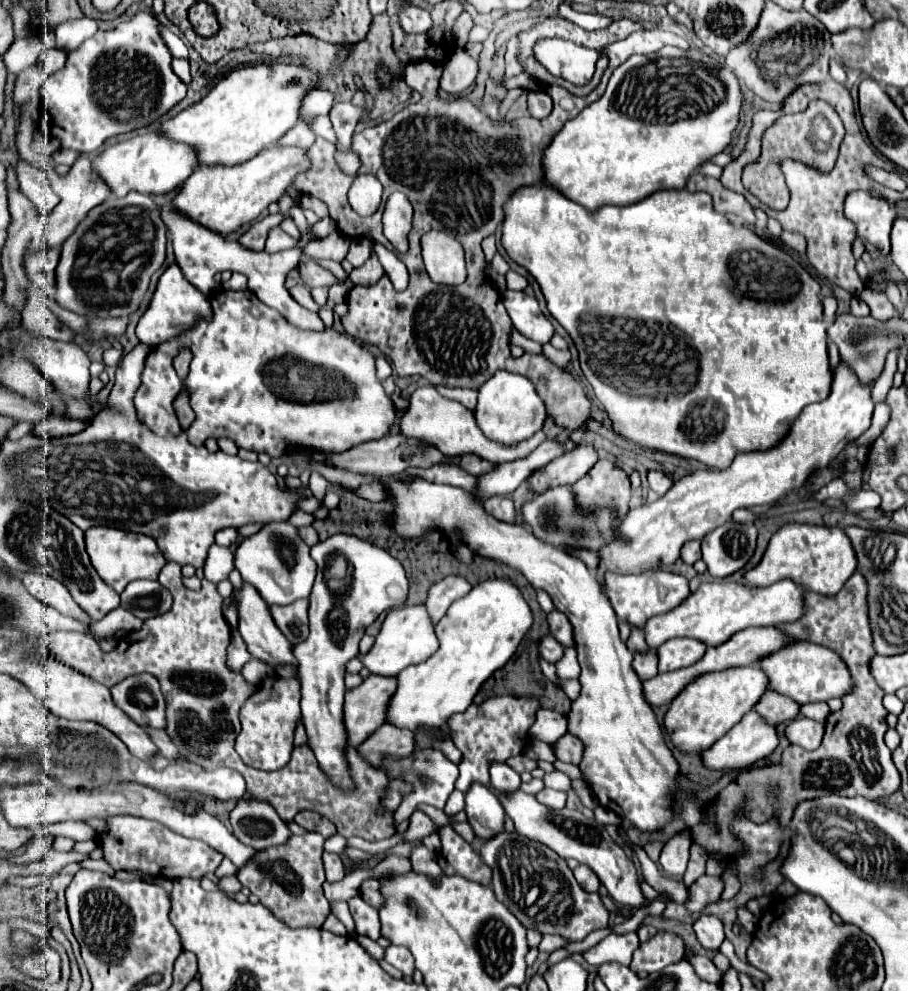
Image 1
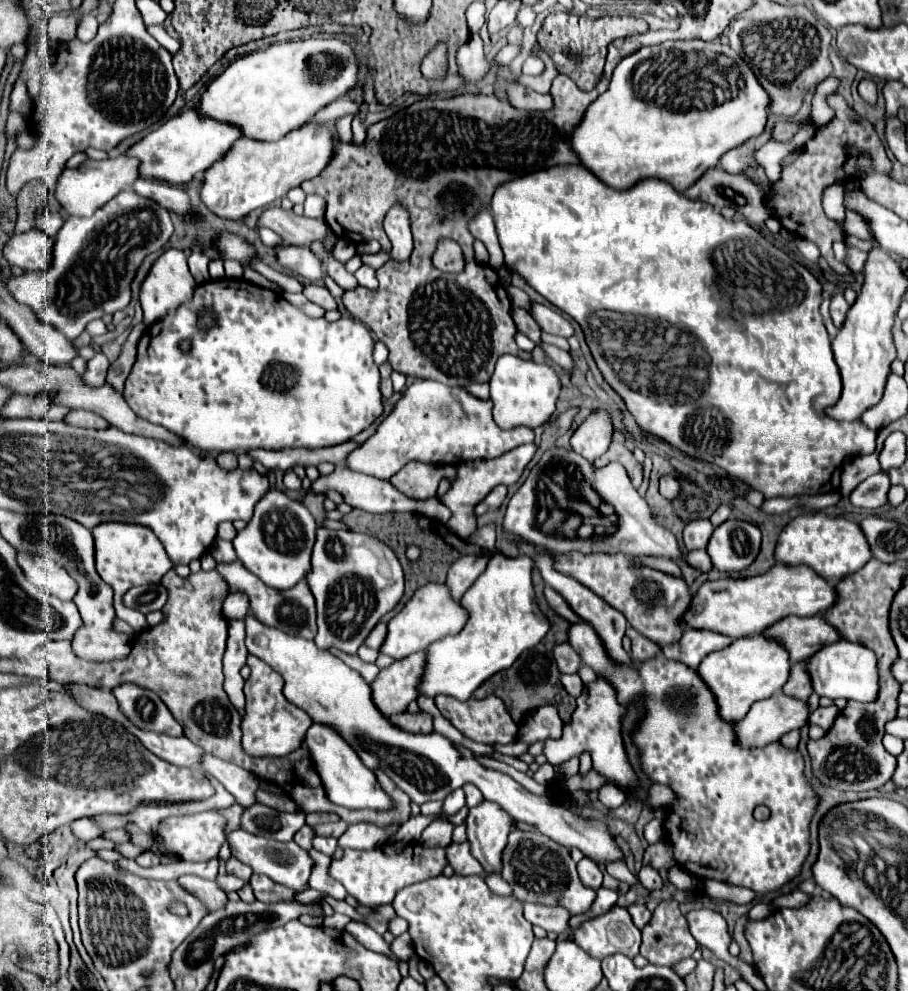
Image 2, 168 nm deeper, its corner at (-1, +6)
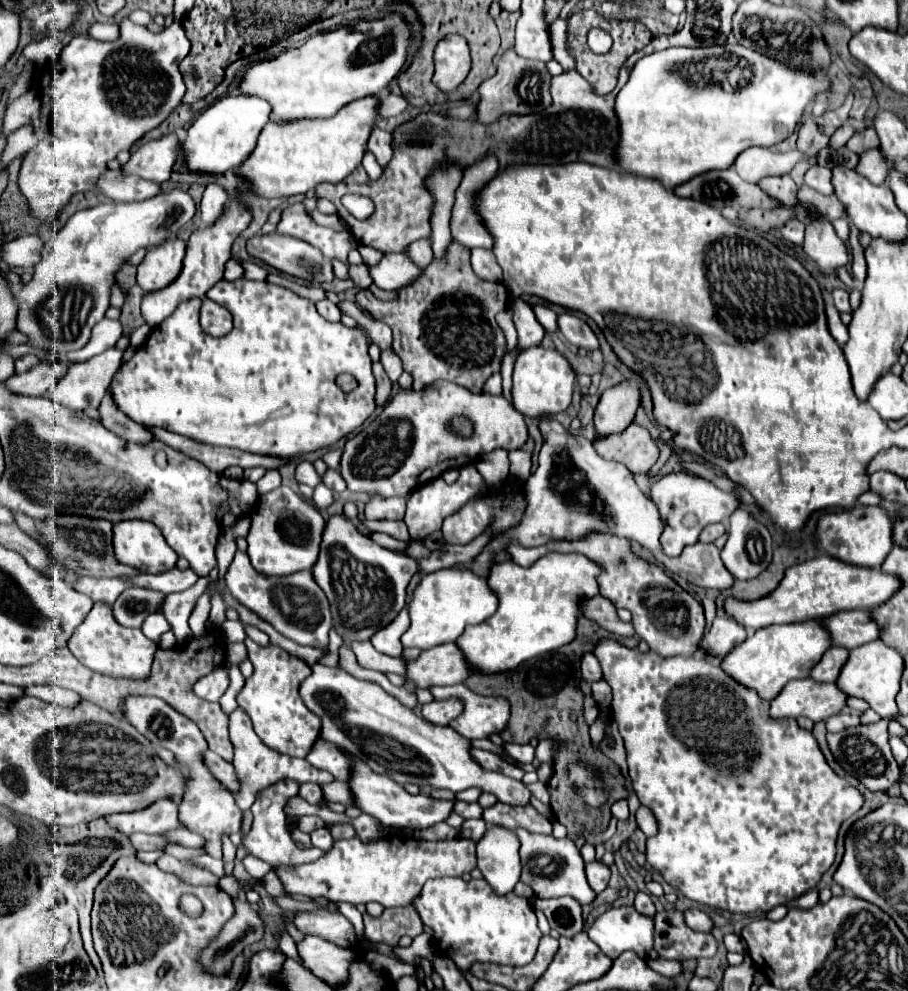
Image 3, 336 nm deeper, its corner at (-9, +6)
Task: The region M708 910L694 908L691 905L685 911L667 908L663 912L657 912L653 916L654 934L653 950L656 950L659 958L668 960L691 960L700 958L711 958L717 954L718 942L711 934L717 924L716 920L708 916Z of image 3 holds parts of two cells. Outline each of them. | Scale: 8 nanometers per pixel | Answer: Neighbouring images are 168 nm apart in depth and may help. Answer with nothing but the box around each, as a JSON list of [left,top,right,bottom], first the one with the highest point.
[[683,905,717,933],[653,908,718,960]]

